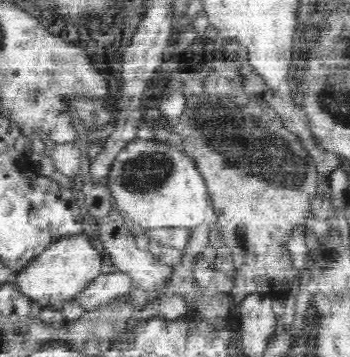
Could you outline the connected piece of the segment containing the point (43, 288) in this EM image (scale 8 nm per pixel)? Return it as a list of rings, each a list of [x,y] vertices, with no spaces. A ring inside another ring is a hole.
[[[88,232],[60,237],[16,277],[16,285],[37,307],[52,306],[61,310],[68,300],[74,299],[89,287],[100,274],[103,254],[94,247]]]

